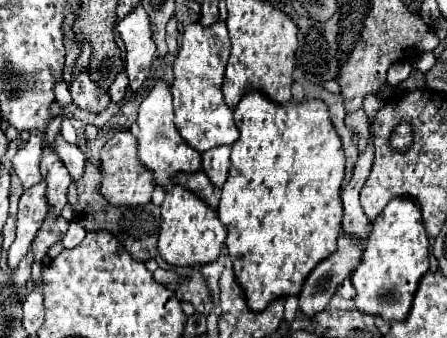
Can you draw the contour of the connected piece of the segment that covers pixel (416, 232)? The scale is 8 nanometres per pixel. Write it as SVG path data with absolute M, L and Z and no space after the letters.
M394 198L374 220L372 232L366 242L362 264L352 274L356 288L354 302L362 314L380 316L386 322L402 320L410 312L414 294L422 276L430 268L428 234L422 224L420 206L410 198Z

